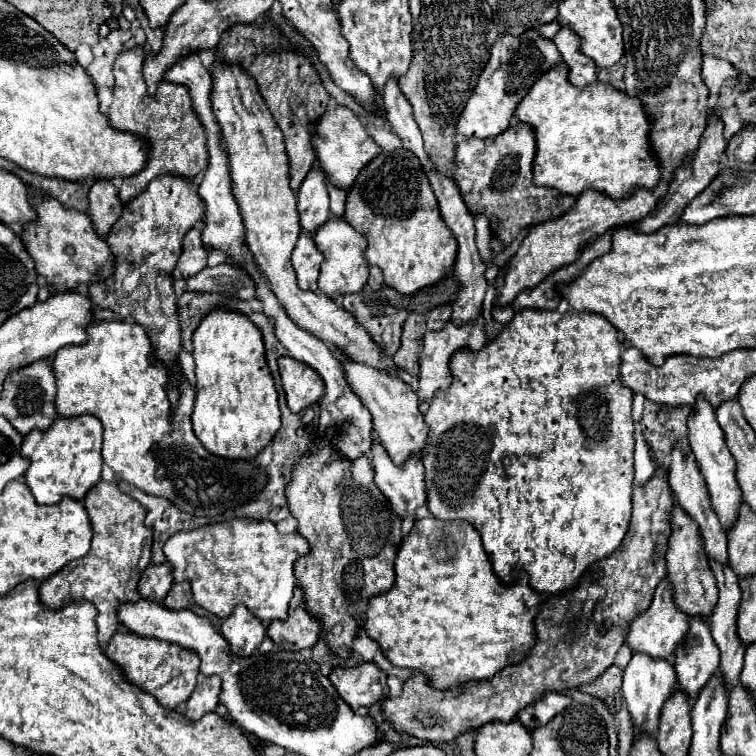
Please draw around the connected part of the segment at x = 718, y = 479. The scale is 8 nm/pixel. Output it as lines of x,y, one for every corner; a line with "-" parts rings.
697,396
695,404
691,406
691,414
689,414
689,422
687,422
687,428
689,428
689,442
691,442
691,450
697,458
697,464
701,468
701,474
707,482
707,488
709,488
709,494
711,494
711,504
713,504
713,510
717,512
723,528
727,530
733,522
735,522
735,516
739,512
739,506
743,502
741,498
741,488
735,480
735,458
731,456
727,444
725,444
725,436
723,436
723,430
719,428
717,420
715,420
715,408
703,398
703,396

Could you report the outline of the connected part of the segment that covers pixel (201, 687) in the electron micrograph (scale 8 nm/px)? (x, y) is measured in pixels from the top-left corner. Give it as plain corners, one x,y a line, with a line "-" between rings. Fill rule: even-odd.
203,676
197,682
195,692
187,700
183,716
189,720
199,720
207,712
215,712
219,704
219,688
221,688
219,676

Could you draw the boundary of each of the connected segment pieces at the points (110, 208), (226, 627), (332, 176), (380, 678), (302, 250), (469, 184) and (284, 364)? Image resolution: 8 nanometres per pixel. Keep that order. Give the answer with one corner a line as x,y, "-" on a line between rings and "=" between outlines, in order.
97,180
89,190
89,216
101,236
109,234
111,226
121,218
121,210
123,206
111,180
=
237,606
233,614
223,620
221,634
229,642
231,652
237,656
251,656
265,638
265,628
259,618
255,618
247,608
=
337,108
333,112
325,112
315,124
315,136
311,142
323,172
327,174
331,184
341,190
349,190
359,172
363,170
363,166
383,152
381,146
367,134
363,122
349,108
=
363,662
353,668
337,666
331,670
329,680
353,710
381,702
387,696
387,674
373,662
=
307,234
299,236
291,262
293,262
301,290
317,292
317,276
319,276
319,266
323,262
323,254
319,252
311,236
=
513,122
503,134
487,140
461,140
455,148
455,182
467,208
473,214
485,214
493,238
503,246
509,246
517,234
537,222
553,220
567,212
573,204
573,196
563,196
551,188
539,188
531,180
531,164
535,158
535,130
529,124
=
281,356
277,364
291,412
301,412
323,396
323,380
313,368
307,368
307,364
291,356

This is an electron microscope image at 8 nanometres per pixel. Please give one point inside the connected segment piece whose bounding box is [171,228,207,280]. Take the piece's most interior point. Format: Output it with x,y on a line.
194,258

